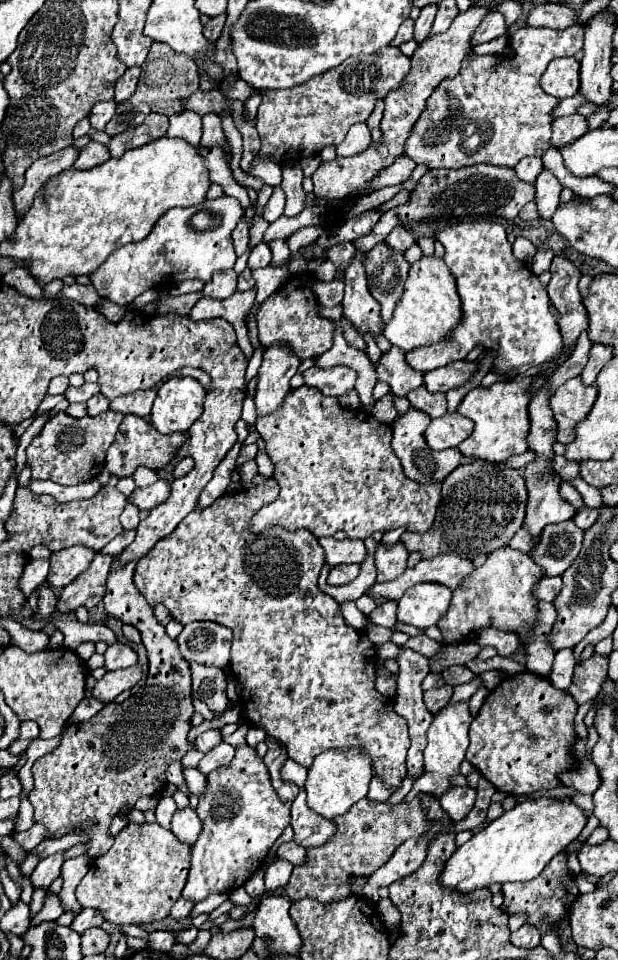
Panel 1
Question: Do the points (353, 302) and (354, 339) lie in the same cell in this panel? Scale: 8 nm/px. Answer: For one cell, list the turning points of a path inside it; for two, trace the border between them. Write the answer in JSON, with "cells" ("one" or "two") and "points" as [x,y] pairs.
{"cells":"two","points":[[342,317],[346,318],[346,320],[348,320],[352,325],[354,325],[356,327],[356,330],[358,330],[358,332],[362,335]]}

